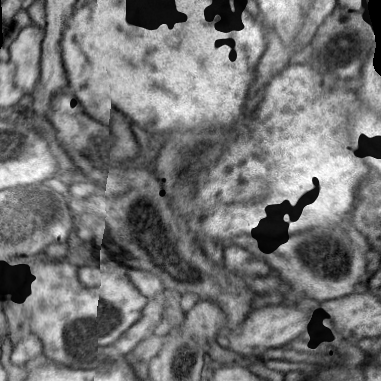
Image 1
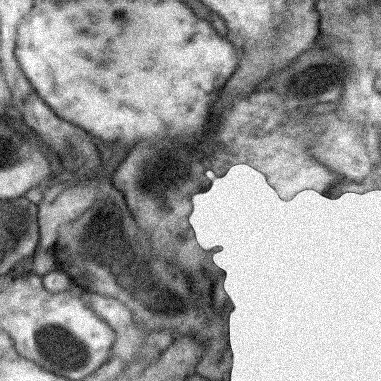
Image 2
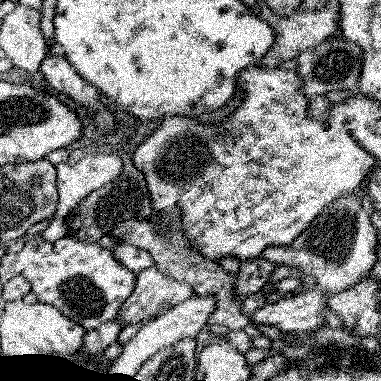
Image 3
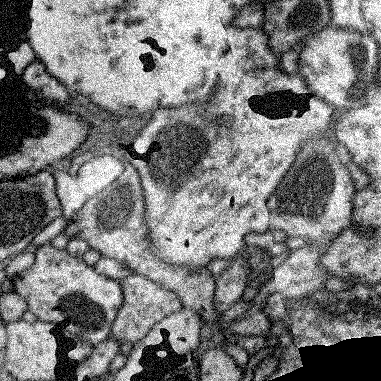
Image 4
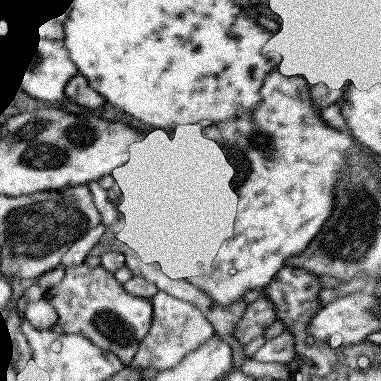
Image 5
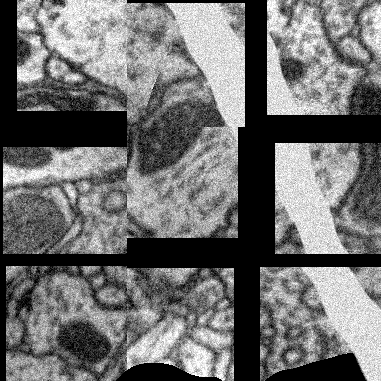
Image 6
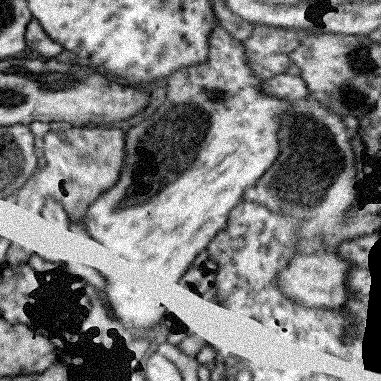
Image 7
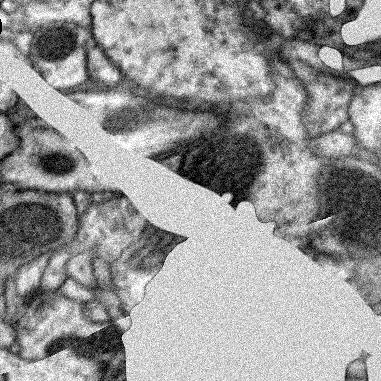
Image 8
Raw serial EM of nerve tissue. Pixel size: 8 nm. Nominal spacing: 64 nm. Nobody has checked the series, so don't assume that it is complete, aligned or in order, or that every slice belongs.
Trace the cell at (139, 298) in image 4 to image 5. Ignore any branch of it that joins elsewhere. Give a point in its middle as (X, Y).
(178, 327)

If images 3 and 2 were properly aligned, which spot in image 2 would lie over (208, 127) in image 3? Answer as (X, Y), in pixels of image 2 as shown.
(182, 147)

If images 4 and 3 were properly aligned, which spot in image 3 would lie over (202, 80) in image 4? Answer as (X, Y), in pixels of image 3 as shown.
(219, 89)

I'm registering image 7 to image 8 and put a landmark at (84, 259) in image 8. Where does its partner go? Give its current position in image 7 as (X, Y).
(50, 194)

